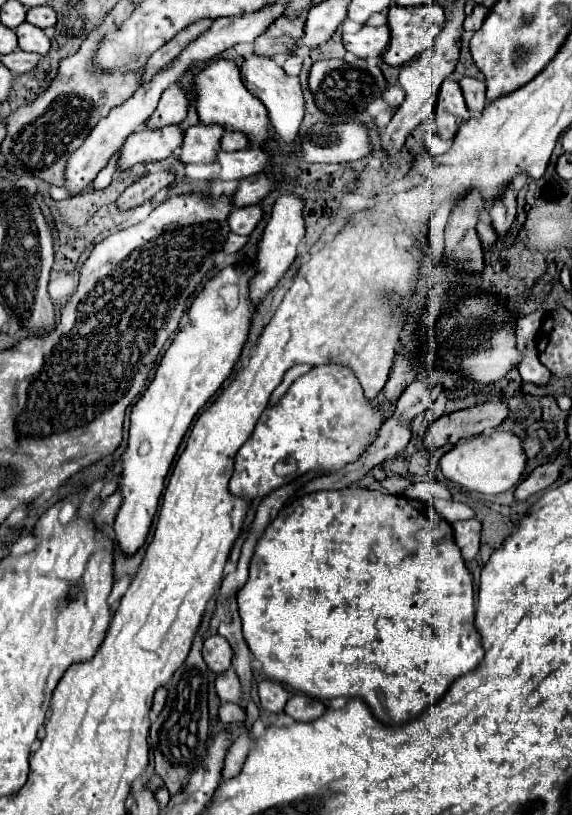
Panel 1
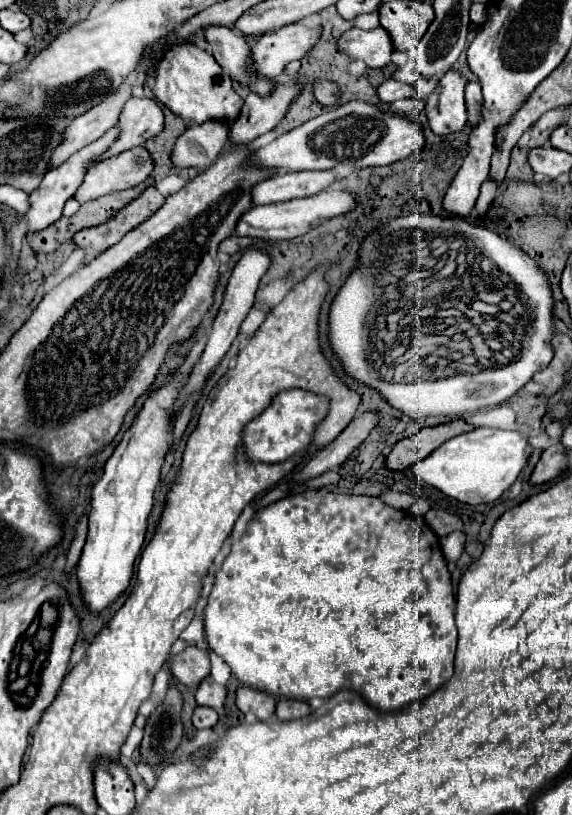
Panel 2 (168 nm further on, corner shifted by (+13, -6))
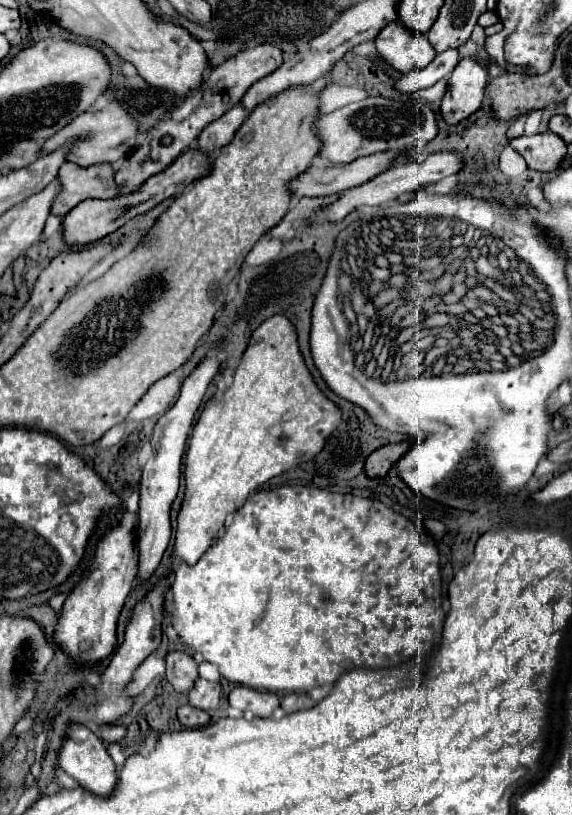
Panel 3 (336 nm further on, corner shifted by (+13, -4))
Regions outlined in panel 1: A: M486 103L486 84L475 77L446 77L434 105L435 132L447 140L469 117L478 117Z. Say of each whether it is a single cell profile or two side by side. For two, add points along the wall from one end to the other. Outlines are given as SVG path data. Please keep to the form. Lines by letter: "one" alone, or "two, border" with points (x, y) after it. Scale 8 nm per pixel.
A: two, border (456, 79), (455, 81), (460, 87), (464, 104), (472, 115)

